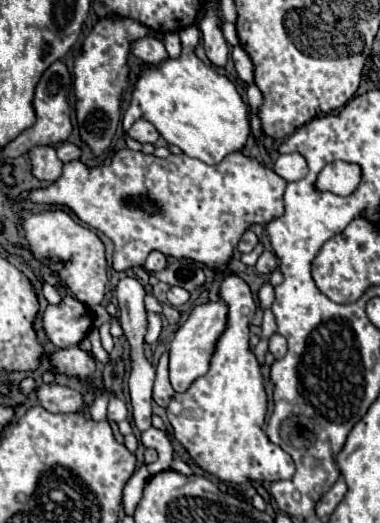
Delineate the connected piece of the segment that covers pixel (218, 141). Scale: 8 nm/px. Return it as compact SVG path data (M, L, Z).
M188 26L180 32L182 56L166 60L158 68L146 68L132 92L130 106L124 114L122 128L128 132L138 120L150 120L168 144L178 146L186 156L198 158L204 164L218 164L228 154L240 152L250 136L248 108L238 94L234 82L230 82L216 68L206 66L194 54L200 40L196 26Z

